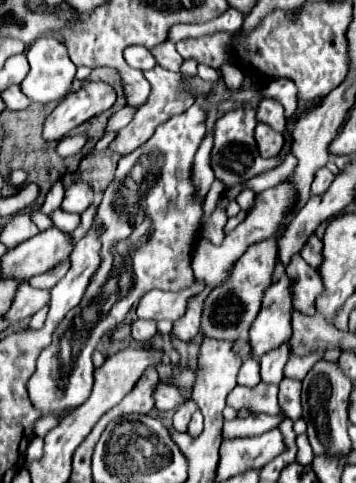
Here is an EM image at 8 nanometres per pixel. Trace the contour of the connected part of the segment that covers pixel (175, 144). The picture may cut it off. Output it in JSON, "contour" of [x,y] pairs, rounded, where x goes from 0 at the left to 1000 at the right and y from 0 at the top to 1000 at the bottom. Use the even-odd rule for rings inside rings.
{"contour":[[[548,213],[520,234],[452,255],[407,300],[334,333],[323,371],[289,395],[289,412],[272,424],[267,478],[284,495],[284,549],[261,569],[267,582],[250,586],[233,623],[177,660],[160,694],[149,694],[149,710],[115,727],[104,764],[81,785],[81,822],[115,843],[121,859],[216,847],[239,834],[261,801],[267,768],[256,735],[284,698],[312,689],[351,660],[385,619],[424,598],[514,602],[537,594],[537,532],[570,449],[570,412],[548,404],[553,387],[537,371],[537,354],[548,317],[581,275],[576,246],[581,226]],[[379,342],[402,350],[379,429],[374,437],[329,441],[317,429],[329,391],[340,391]],[[340,503],[368,503],[362,520],[329,520]]]}

